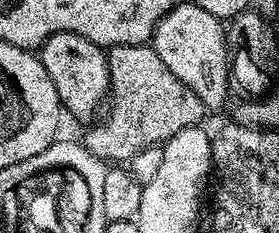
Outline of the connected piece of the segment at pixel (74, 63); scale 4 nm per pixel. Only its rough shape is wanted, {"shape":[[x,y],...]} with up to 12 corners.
{"shape":[[54,33],[38,58],[67,114],[110,91],[105,48]]}

